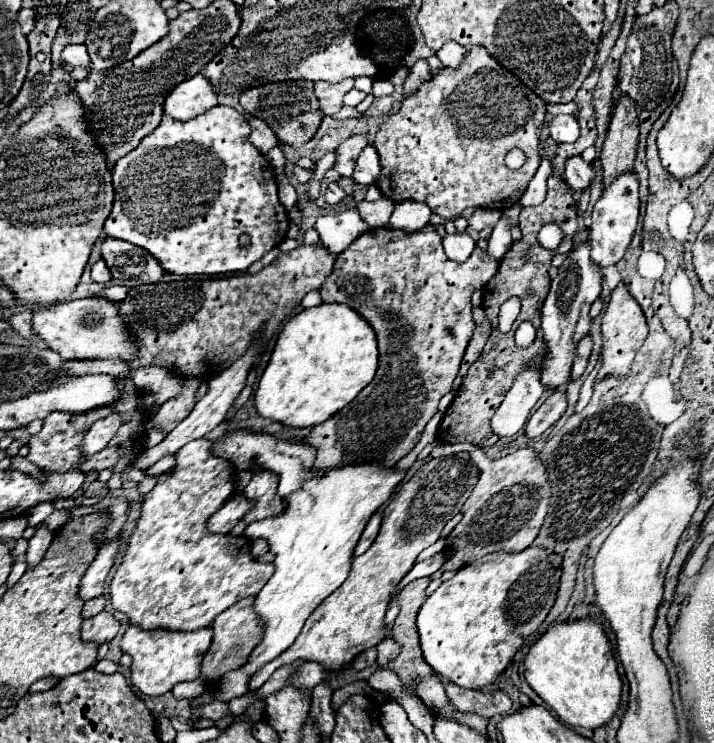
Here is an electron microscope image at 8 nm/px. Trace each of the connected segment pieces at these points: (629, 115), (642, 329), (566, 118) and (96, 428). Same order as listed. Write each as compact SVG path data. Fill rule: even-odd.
M627 97L619 99L619 105L613 111L607 139L601 151L603 163L603 185L613 183L617 175L633 173L635 157L639 143L639 117L637 105Z
M621 283L617 285L617 289L611 295L611 301L605 307L603 313L603 337L605 337L605 345L603 345L603 367L599 371L599 379L603 377L611 377L611 375L627 375L629 367L635 359L635 353L639 351L639 347L643 345L647 333L649 333L649 325L645 319L645 313L641 309L641 305L633 299L633 295L629 293L627 285Z
M555 115L549 123L551 139L557 143L573 143L579 137L579 121L575 115Z
M117 413L93 423L83 439L83 449L85 451L101 451L113 439L113 435L117 433L119 427L121 427L121 417Z

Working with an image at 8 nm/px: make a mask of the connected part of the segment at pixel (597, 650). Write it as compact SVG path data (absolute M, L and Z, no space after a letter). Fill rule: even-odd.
M575 619L549 627L525 655L525 681L529 687L557 713L557 717L573 727L601 727L611 721L621 701L621 677L609 639L599 621Z

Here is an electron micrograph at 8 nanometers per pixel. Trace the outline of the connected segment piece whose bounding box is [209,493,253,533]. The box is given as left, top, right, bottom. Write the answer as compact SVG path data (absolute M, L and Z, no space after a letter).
M241 493L229 499L229 503L225 503L225 507L221 507L209 519L209 531L211 533L229 533L245 517L245 511L249 511L249 507L253 507L253 503L249 503L249 499L243 499Z

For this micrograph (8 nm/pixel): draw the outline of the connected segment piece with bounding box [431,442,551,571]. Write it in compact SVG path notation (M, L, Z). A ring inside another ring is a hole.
M439 442L431 453L432 458L446 457L459 452L471 455L473 463L481 469L481 477L463 505L463 519L447 537L451 557L443 565L443 571L459 571L461 567L495 551L523 551L541 531L541 523L549 511L551 487L547 479L547 467L539 459L539 451L531 447L517 449L501 459L489 459L479 445L463 443L452 445Z

